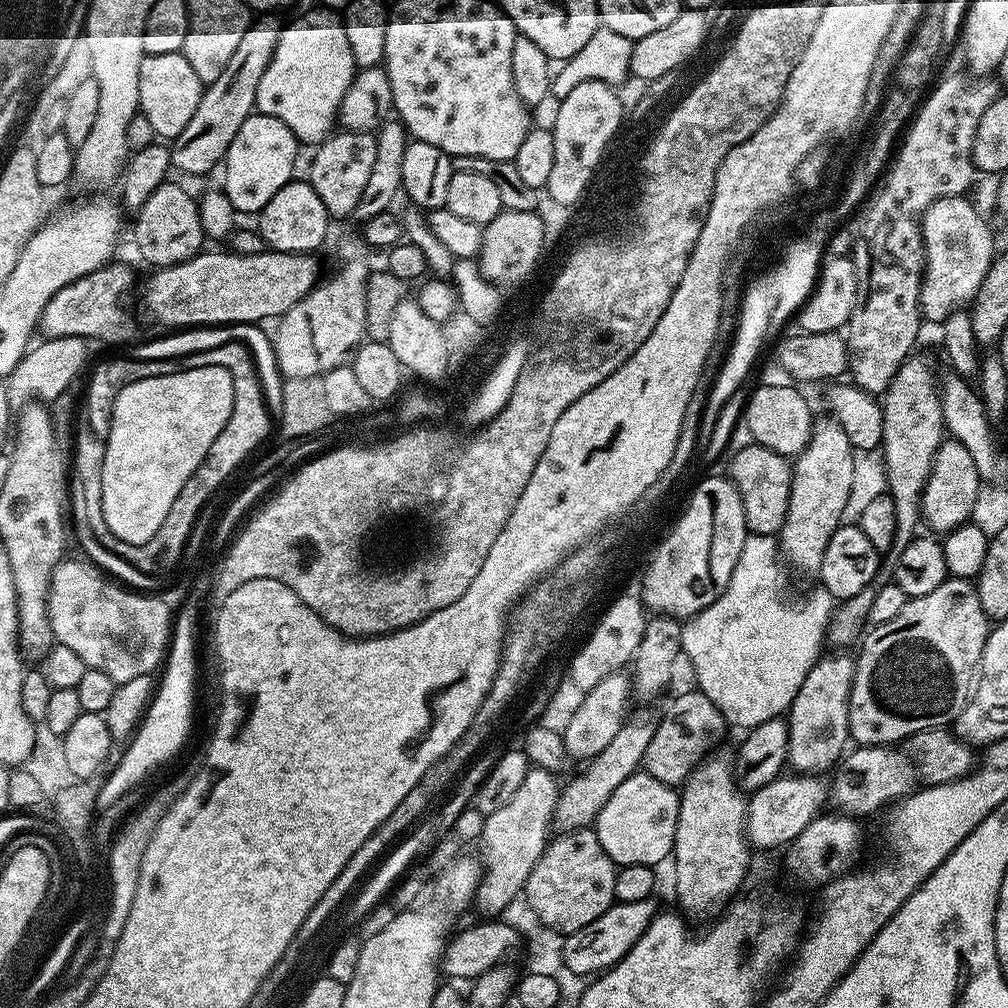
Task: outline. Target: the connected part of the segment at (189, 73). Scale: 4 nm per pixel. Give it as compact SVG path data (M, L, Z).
M183 51L174 54L147 54L142 58L142 70L138 70L138 98L140 99L139 115L154 126L154 134L164 142L176 139L182 130L186 130L186 122L198 110L198 102L202 98L205 85L200 83L198 74L190 62L186 62Z

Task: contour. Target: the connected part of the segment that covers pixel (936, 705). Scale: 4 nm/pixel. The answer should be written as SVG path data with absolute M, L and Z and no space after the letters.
M949 578L938 586L938 590L930 590L925 596L913 596L906 606L902 606L902 614L898 618L890 618L890 622L875 625L872 633L863 637L864 649L858 655L858 671L852 680L854 695L850 701L850 736L860 746L896 746L907 741L908 737L918 734L922 730L931 728L948 728L956 719L958 714L968 705L969 699L974 691L974 681L978 676L980 659L984 644L988 640L990 631L990 617L982 610L982 602L976 593L976 586L972 580Z

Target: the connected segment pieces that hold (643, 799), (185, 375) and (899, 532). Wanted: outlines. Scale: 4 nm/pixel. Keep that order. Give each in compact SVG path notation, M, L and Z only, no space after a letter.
M637 770L602 806L596 815L594 831L598 834L598 842L602 842L602 850L610 854L616 865L646 864L660 866L664 859L672 856L672 848L676 844L676 827L680 813L680 797L677 789L670 784L658 782L658 778Z
M222 366L182 368L165 376L147 376L138 382L130 382L116 396L112 407L112 421L104 440L104 465L102 466L102 514L106 518L106 526L110 530L110 534L114 534L114 538L122 538L122 542L131 544L145 544L150 542L150 538L154 538L154 534L158 534L162 522L166 522L166 514L170 514L170 510L177 507L179 500L176 499L179 498L180 491L182 491L182 496L185 489L189 487L194 470L198 470L198 466L206 458L214 438L218 438L218 434L222 434L222 430L228 425L228 421L233 419L238 397L236 395L237 381L232 380L232 376L233 373Z
M913 354L904 361L904 365L894 374L887 392L883 393L881 445L884 450L884 476L888 479L887 495L894 502L896 533L892 548L899 550L910 546L921 527L920 499L932 469L932 459L946 436L944 415L940 405L938 376L919 354Z

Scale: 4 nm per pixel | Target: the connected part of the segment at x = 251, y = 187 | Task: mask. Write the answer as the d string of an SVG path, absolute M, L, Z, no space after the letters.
M261 112L248 116L238 129L238 134L234 134L234 142L230 142L222 161L222 191L230 200L233 210L238 214L259 214L266 202L270 202L270 198L282 190L282 186L292 183L297 175L296 155L300 151L301 145L286 122L278 122L278 118L270 118Z

